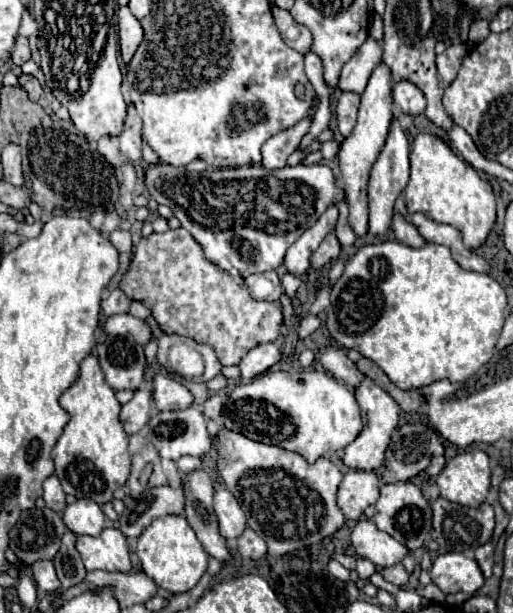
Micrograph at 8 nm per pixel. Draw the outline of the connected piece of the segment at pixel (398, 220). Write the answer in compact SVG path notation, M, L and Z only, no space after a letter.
M393 214L391 228L393 228L399 242L403 242L411 248L423 248L425 246L425 238L419 234L419 228L415 224L411 224L403 214Z

